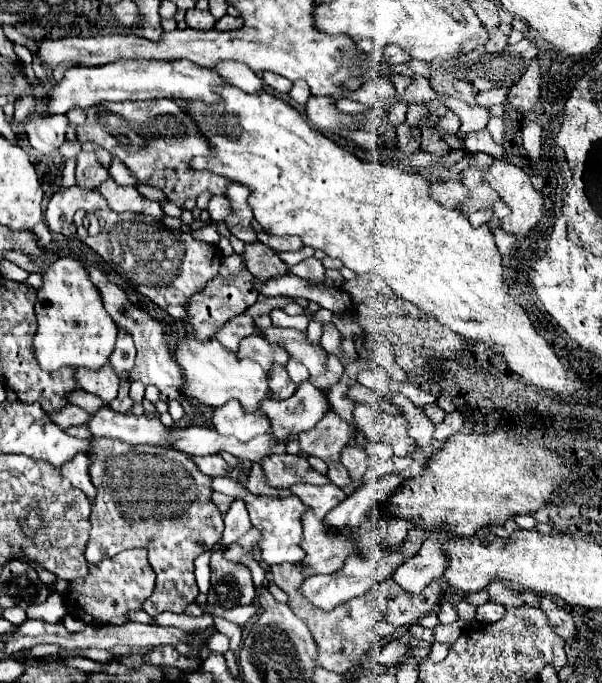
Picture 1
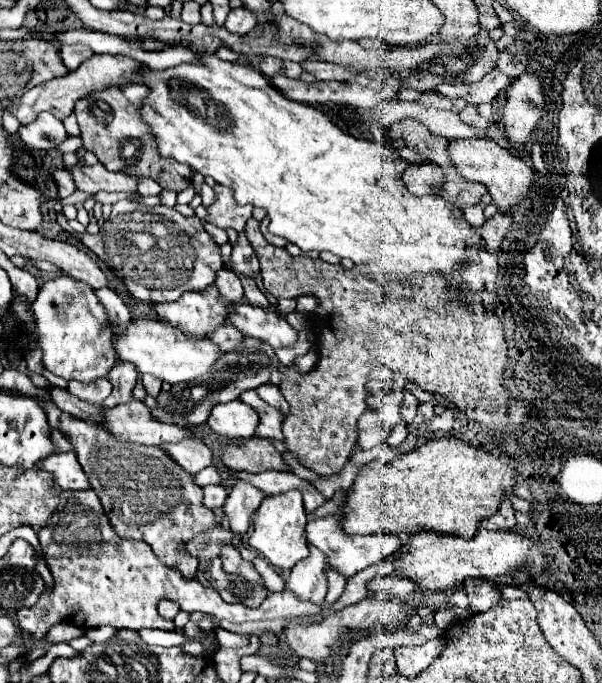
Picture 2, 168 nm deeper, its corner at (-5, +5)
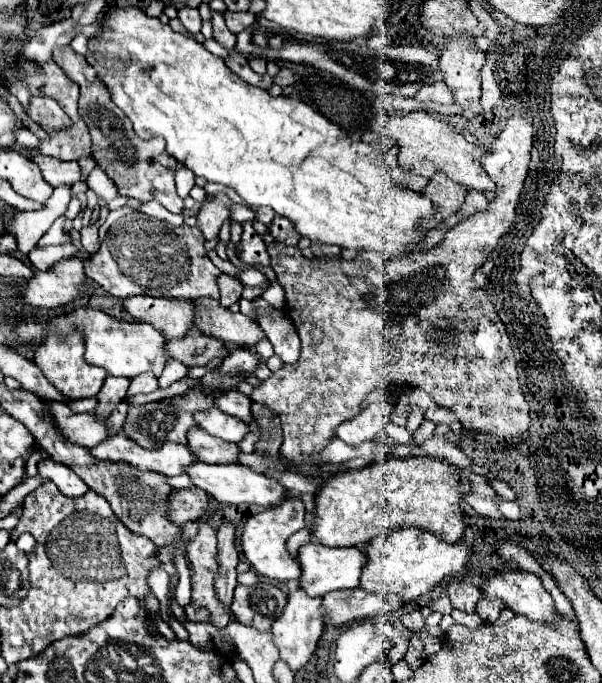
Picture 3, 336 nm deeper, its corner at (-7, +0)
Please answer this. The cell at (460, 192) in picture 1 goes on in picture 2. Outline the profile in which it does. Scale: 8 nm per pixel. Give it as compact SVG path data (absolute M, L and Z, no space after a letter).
M432 161L410 165L402 175L404 185L412 195L434 195L438 183L442 183L442 169Z

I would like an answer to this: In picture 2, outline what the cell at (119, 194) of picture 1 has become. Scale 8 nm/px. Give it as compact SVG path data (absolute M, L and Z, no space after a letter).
M76 163L72 167L64 167L70 175L72 181L76 185L76 189L88 193L88 195L96 195L100 191L126 191L132 193L134 197L138 197L136 193L136 177L124 175L124 173L110 173L102 163L96 165L82 165Z

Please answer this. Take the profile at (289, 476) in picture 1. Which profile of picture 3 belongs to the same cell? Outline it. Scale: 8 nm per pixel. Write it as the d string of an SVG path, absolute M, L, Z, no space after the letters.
M190 430L188 446L196 458L206 464L238 464L238 456L242 454L238 444L228 444L216 436L206 434L204 430Z

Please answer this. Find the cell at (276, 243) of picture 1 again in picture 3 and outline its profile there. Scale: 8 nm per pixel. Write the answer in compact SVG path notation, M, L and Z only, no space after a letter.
M274 216L272 224L270 224L270 234L274 236L274 240L278 244L288 244L288 246L296 246L300 236L296 236L294 226L290 220L282 218L282 216Z

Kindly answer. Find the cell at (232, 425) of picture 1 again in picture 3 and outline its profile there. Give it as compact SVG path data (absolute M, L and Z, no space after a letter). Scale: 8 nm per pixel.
M218 408L196 412L194 418L202 430L206 430L208 434L216 438L222 438L224 442L240 442L250 432L250 426L246 422L236 420L234 416L228 416L226 412L220 412Z

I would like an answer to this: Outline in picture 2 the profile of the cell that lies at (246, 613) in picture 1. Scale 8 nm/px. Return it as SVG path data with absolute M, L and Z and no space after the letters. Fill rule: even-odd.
M92 489L86 491L58 491L60 503L56 505L54 515L46 521L46 525L38 531L40 547L46 555L54 589L44 591L36 605L30 609L20 609L16 613L14 625L20 629L22 637L44 639L52 625L68 621L80 629L110 625L116 629L160 629L174 631L172 620L158 614L158 601L170 599L180 605L182 611L206 613L216 617L218 621L226 619L232 623L244 621L264 621L264 619L282 619L282 617L300 617L300 615L316 615L322 609L328 609L344 591L346 579L336 571L326 571L328 579L328 595L326 603L314 607L312 603L302 603L294 599L288 591L272 593L266 603L258 609L242 607L238 603L224 603L218 591L212 587L204 587L196 579L186 579L174 567L166 567L152 551L146 541L122 539L110 525L100 499ZM74 535L92 535L88 545L74 545Z

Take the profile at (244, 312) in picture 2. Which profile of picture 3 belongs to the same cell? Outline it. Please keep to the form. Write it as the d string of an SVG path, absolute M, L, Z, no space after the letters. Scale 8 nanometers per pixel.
M200 298L196 304L196 328L202 334L220 338L226 344L252 346L264 338L264 330L248 316L234 314L228 308L220 306L218 300Z

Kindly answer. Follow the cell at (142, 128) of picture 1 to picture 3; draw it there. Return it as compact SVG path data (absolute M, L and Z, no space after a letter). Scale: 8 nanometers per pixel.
M58 48L54 50L54 60L64 68L66 76L80 86L78 98L78 114L86 118L90 134L92 134L92 156L96 164L114 180L122 196L138 198L140 202L156 200L166 206L170 212L180 214L184 210L184 200L178 196L174 186L176 174L176 158L170 156L165 149L165 141L160 137L142 140L134 134L132 122L108 96L108 88L96 76L96 70L86 62L86 58L78 56L72 48Z

